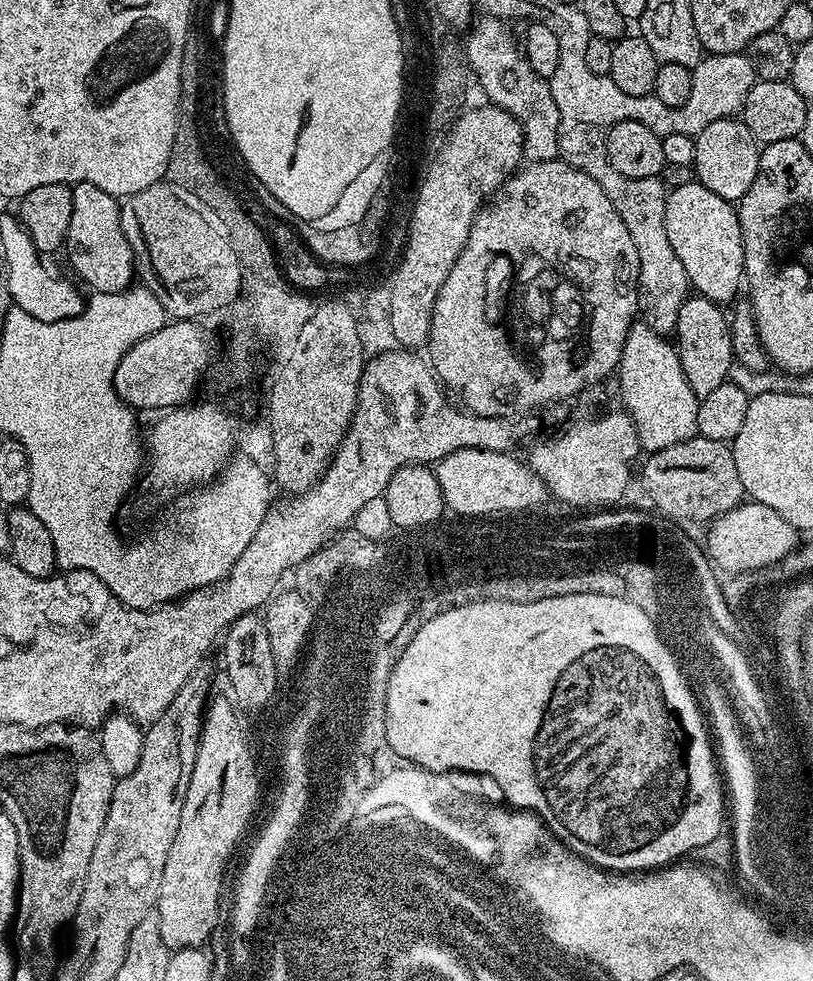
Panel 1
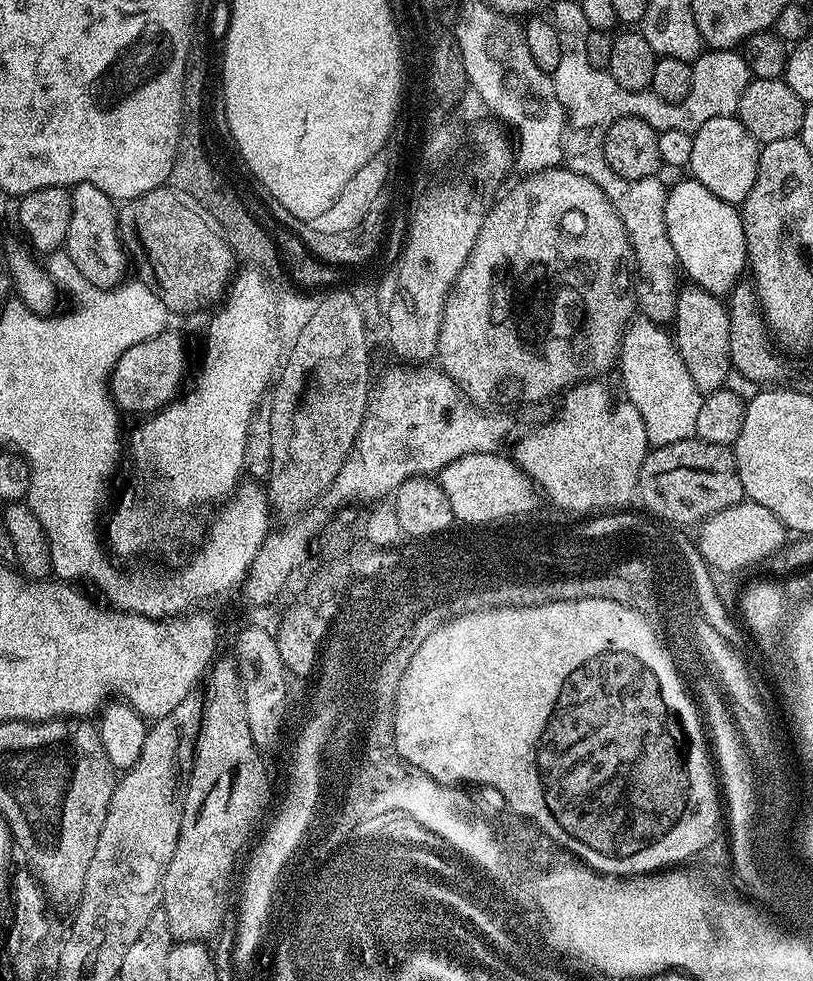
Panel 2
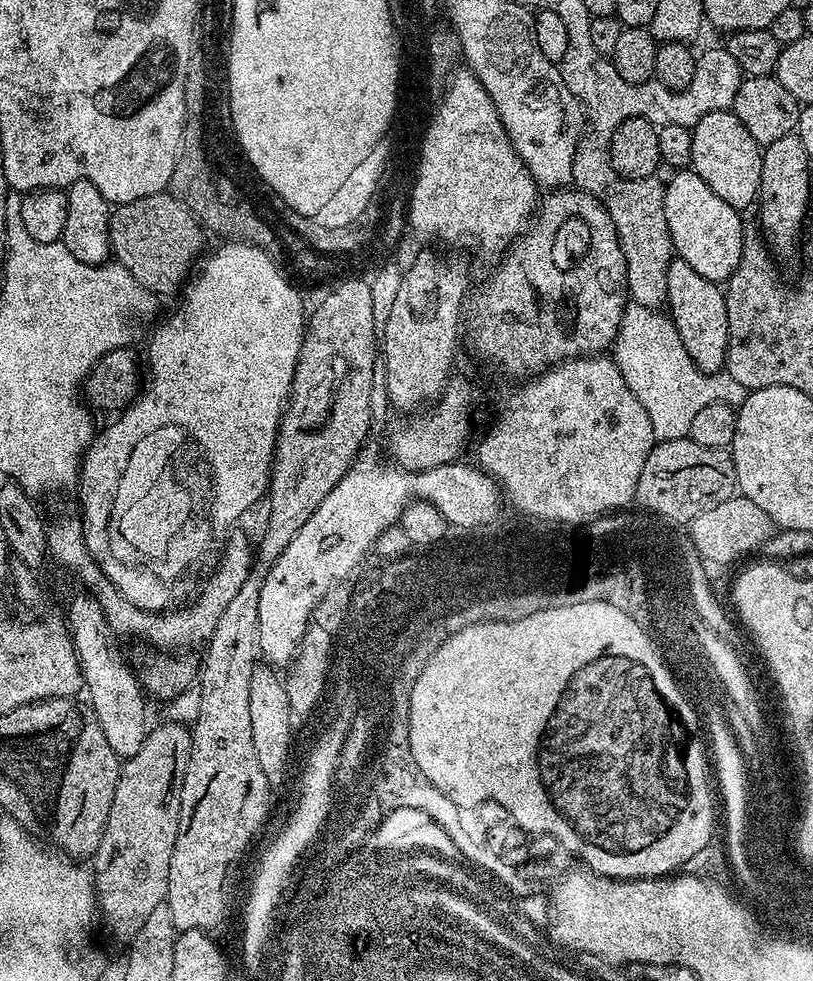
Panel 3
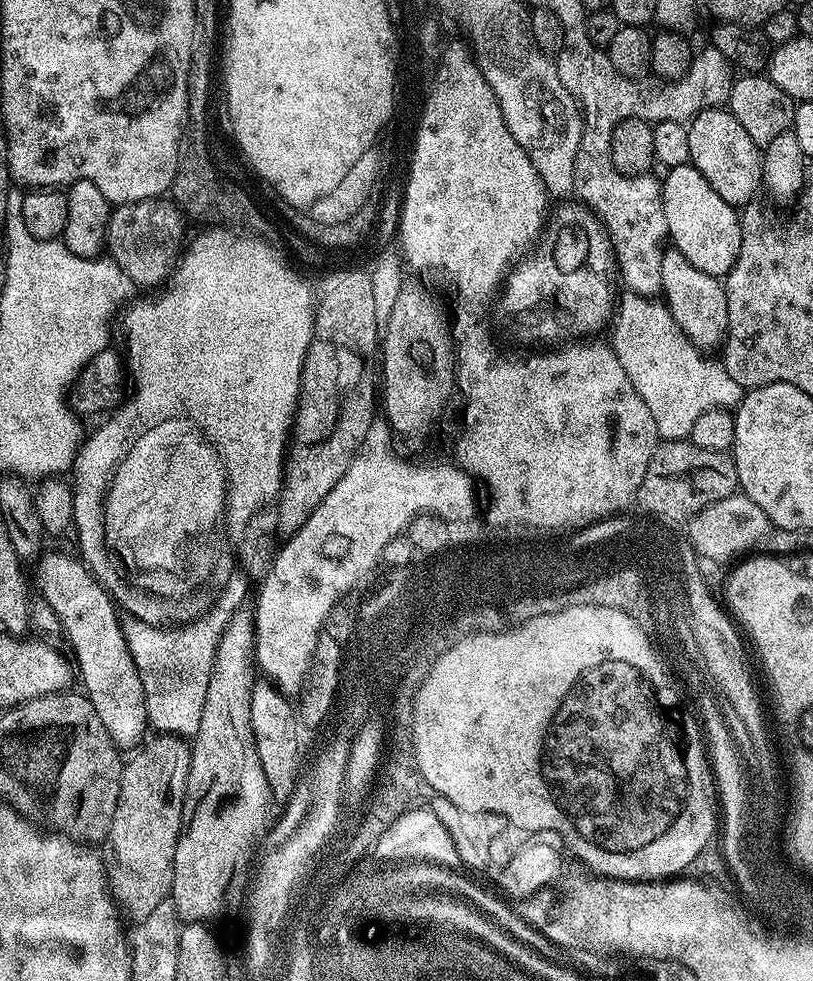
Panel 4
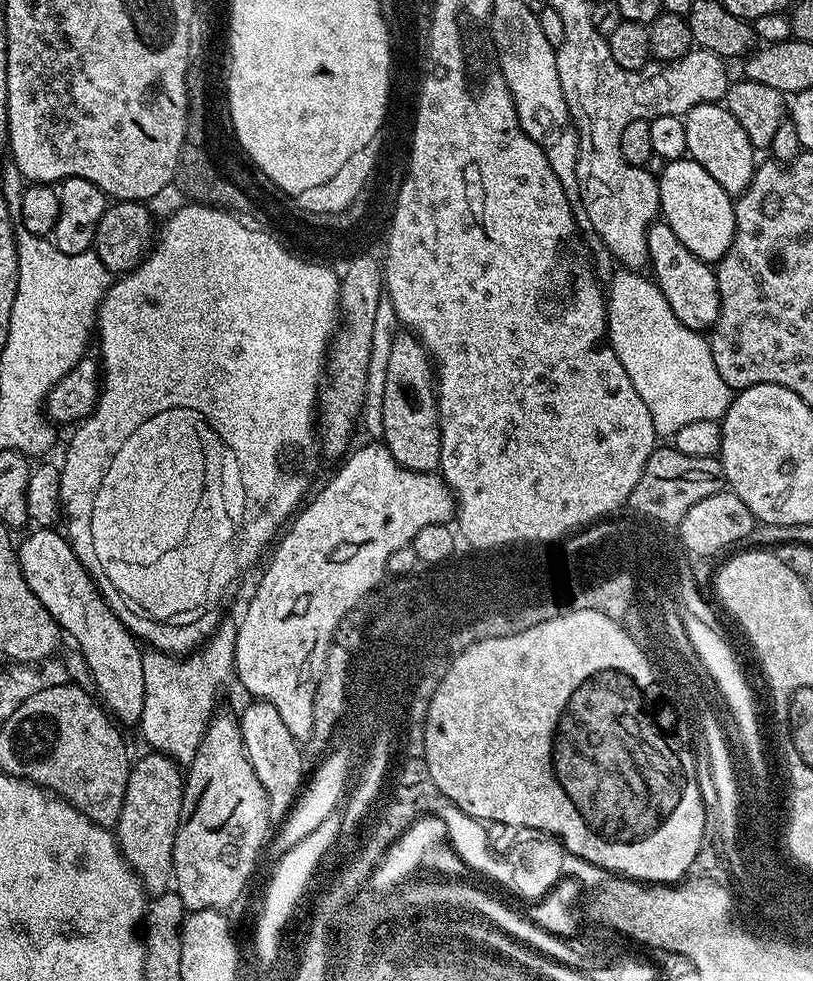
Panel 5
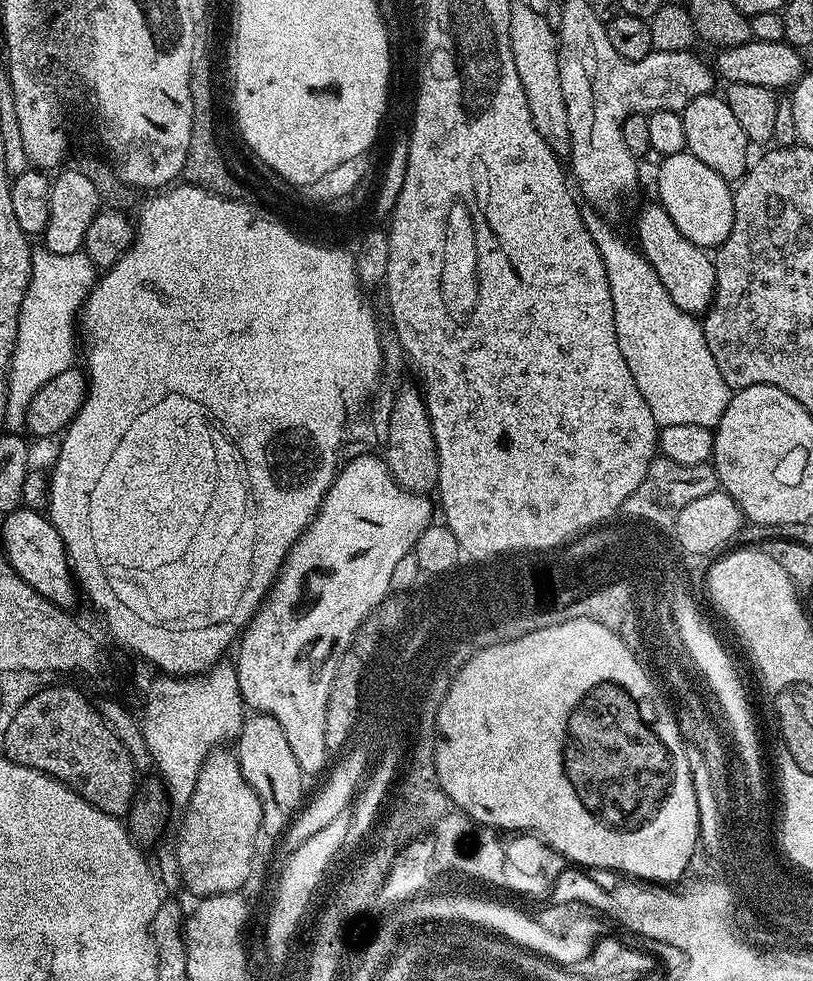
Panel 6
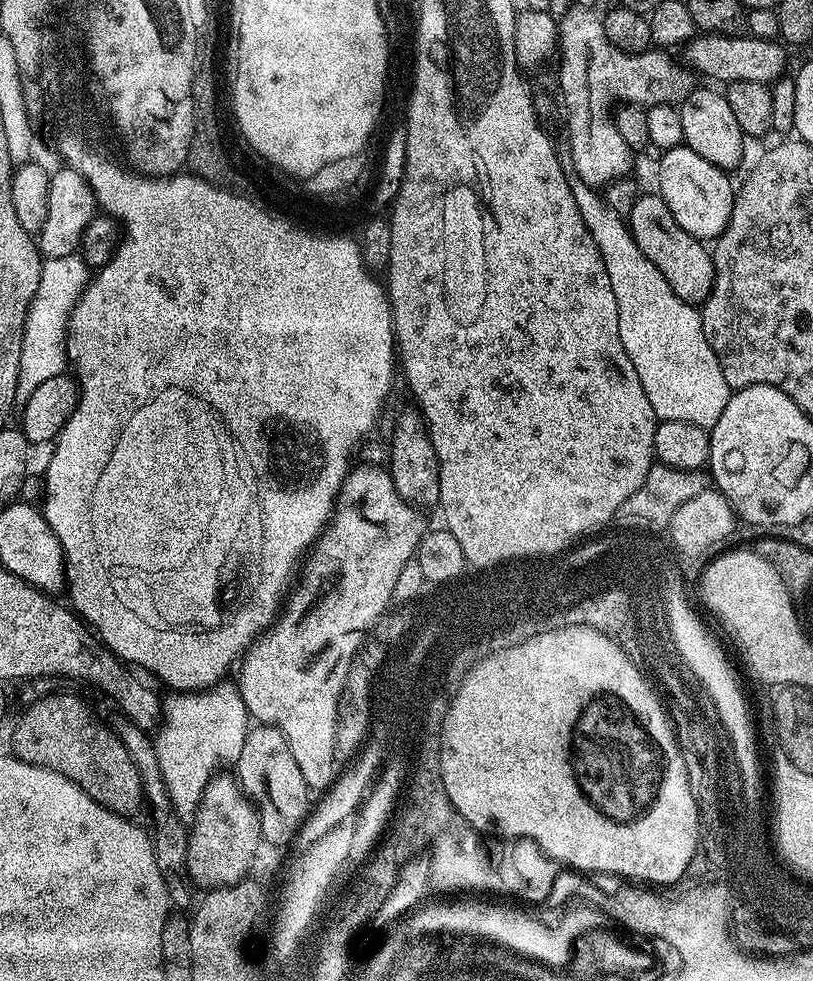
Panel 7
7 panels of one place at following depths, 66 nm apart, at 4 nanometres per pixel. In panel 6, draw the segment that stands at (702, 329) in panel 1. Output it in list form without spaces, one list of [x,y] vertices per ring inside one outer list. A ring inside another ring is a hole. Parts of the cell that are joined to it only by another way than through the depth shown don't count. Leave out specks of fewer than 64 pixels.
[[[659,202],[646,205],[637,214],[636,240],[640,255],[652,263],[658,278],[662,278],[662,286],[666,286],[666,294],[674,298],[674,304],[683,312],[707,313],[716,293],[716,266],[713,257],[705,249],[690,242],[690,238],[686,238],[686,234],[674,226],[674,218],[666,214]]]

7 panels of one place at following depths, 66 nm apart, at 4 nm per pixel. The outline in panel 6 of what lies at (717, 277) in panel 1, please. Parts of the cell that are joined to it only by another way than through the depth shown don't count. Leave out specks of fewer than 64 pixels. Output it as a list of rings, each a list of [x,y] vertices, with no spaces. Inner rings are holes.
[[[685,150],[665,156],[659,161],[660,169],[656,172],[656,192],[658,202],[674,218],[674,226],[690,238],[690,242],[705,250],[719,248],[732,229],[734,222],[734,206],[732,205],[733,189],[729,181],[722,179],[710,166],[698,162],[692,153]]]

